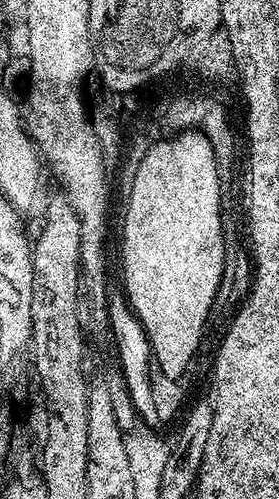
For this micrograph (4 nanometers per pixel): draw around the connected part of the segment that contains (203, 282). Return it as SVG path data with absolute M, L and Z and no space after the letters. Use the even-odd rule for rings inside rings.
M188 129L185 133L179 133L174 137L163 137L160 141L154 141L150 148L145 153L140 155L140 162L138 164L138 170L131 176L133 182L129 186L129 203L125 206L125 227L122 228L121 234L125 239L119 242L119 248L125 254L125 266L129 266L129 290L133 290L133 302L137 302L136 309L141 310L141 318L145 318L145 326L149 326L150 333L153 334L153 346L157 346L157 354L161 357L161 375L166 380L177 380L182 377L181 373L189 366L189 361L197 354L197 349L202 349L203 335L205 332L205 324L208 320L208 312L212 306L213 297L216 295L216 290L220 286L221 274L224 272L224 236L221 232L221 215L222 215L222 199L223 192L221 192L221 175L222 171L218 167L218 156L215 154L212 148L212 144L209 142L209 138L196 129Z

